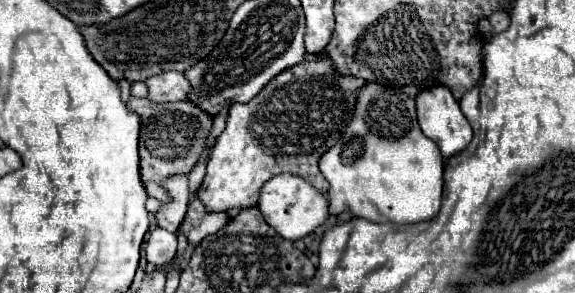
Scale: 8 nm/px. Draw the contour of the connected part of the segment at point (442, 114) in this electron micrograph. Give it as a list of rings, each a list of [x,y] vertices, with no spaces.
[[[436,86],[436,88],[430,88],[430,90],[422,90],[416,96],[416,110],[418,110],[418,124],[420,124],[422,132],[438,144],[444,158],[450,158],[452,154],[458,154],[472,140],[472,128],[470,128],[466,116],[462,114],[458,100],[452,96],[452,92],[446,86]]]

